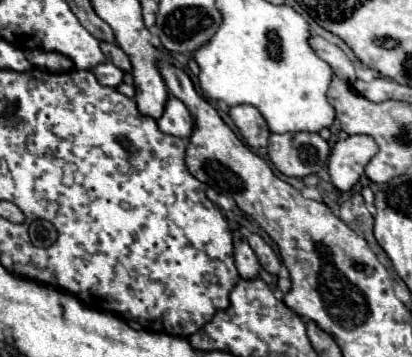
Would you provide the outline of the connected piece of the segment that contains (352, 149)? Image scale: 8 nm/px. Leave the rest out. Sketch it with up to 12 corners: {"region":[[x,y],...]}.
{"region":[[368,136],[340,140],[328,160],[328,174],[348,192],[376,154]]}

